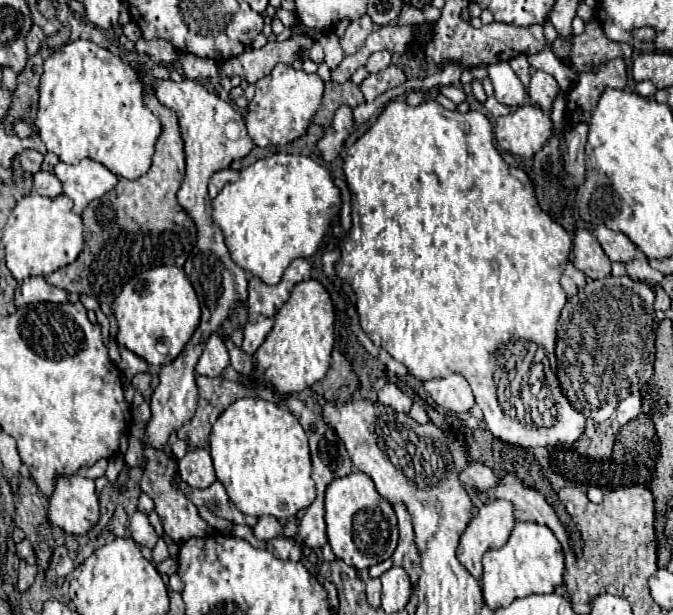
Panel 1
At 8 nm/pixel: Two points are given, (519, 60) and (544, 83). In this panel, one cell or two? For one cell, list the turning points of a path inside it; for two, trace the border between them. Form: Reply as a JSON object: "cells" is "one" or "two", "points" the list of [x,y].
{"cells":"two","points":[[527,89],[530,86],[530,79],[532,77],[533,70]]}

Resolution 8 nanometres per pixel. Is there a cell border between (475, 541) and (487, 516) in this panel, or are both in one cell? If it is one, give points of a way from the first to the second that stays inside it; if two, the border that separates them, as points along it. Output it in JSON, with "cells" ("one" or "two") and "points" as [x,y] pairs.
{"cells":"one","points":[[474,540]]}

